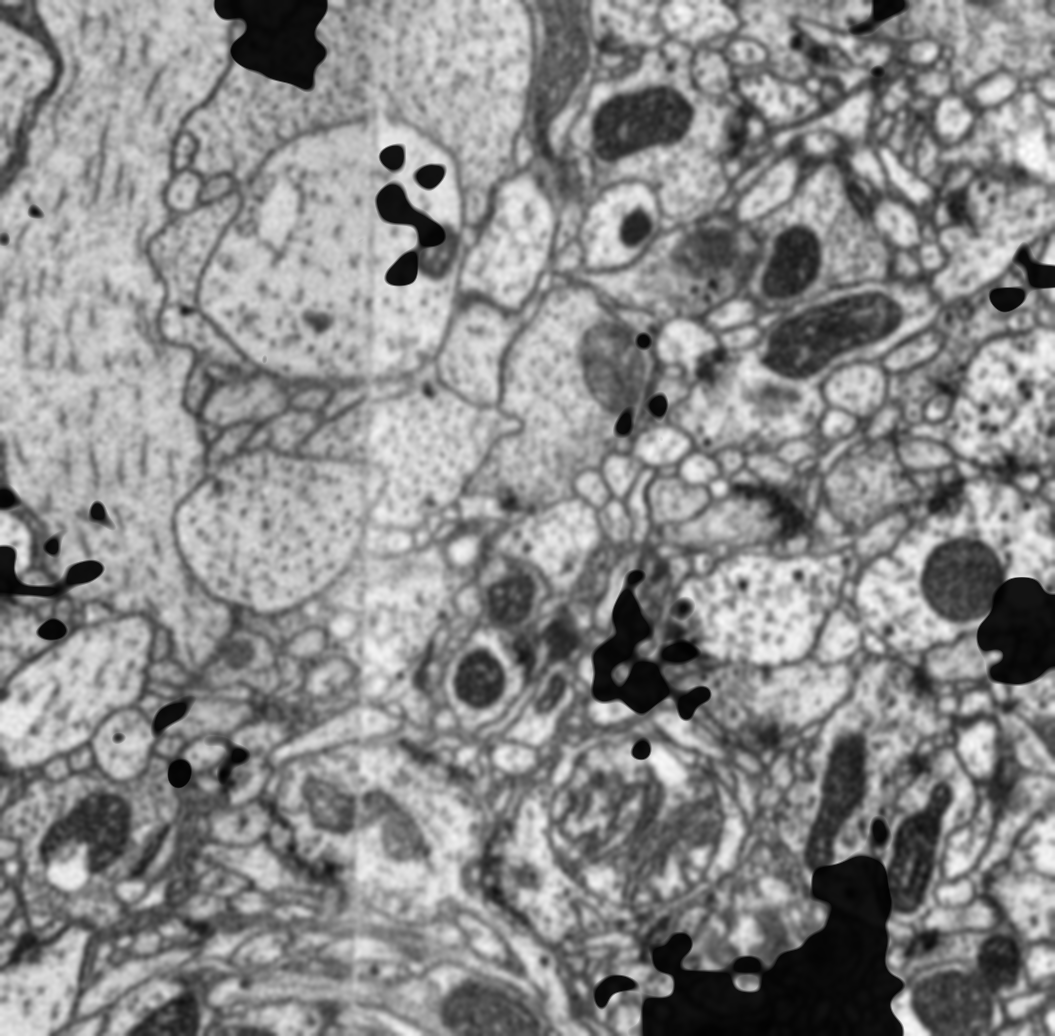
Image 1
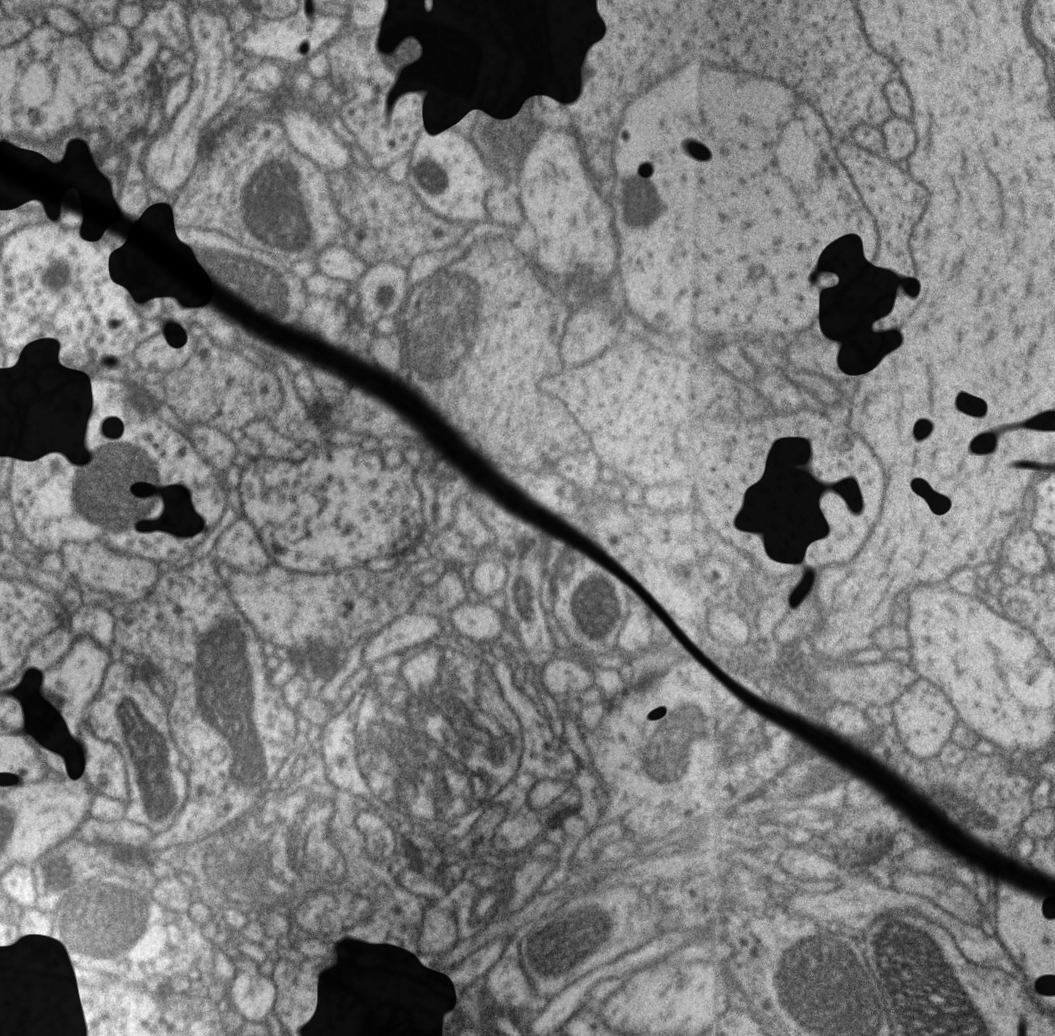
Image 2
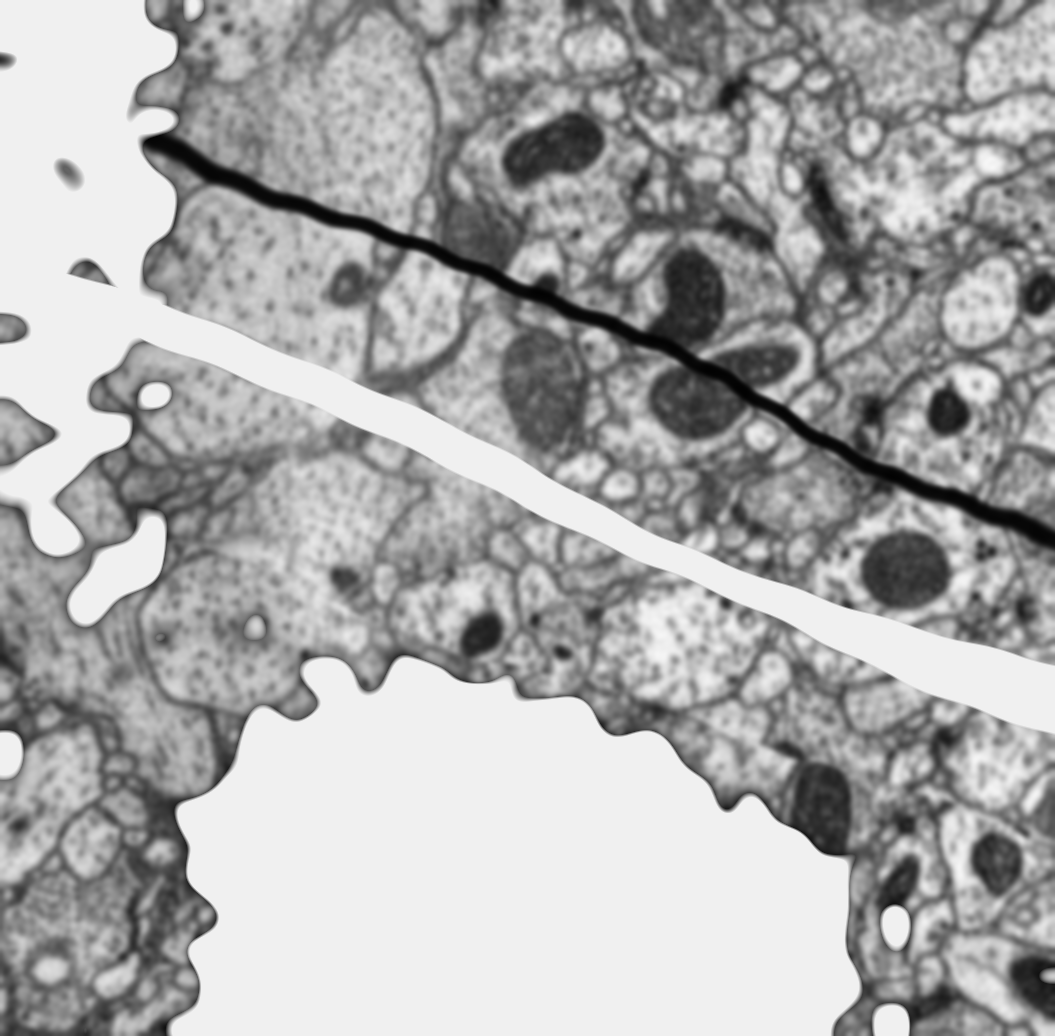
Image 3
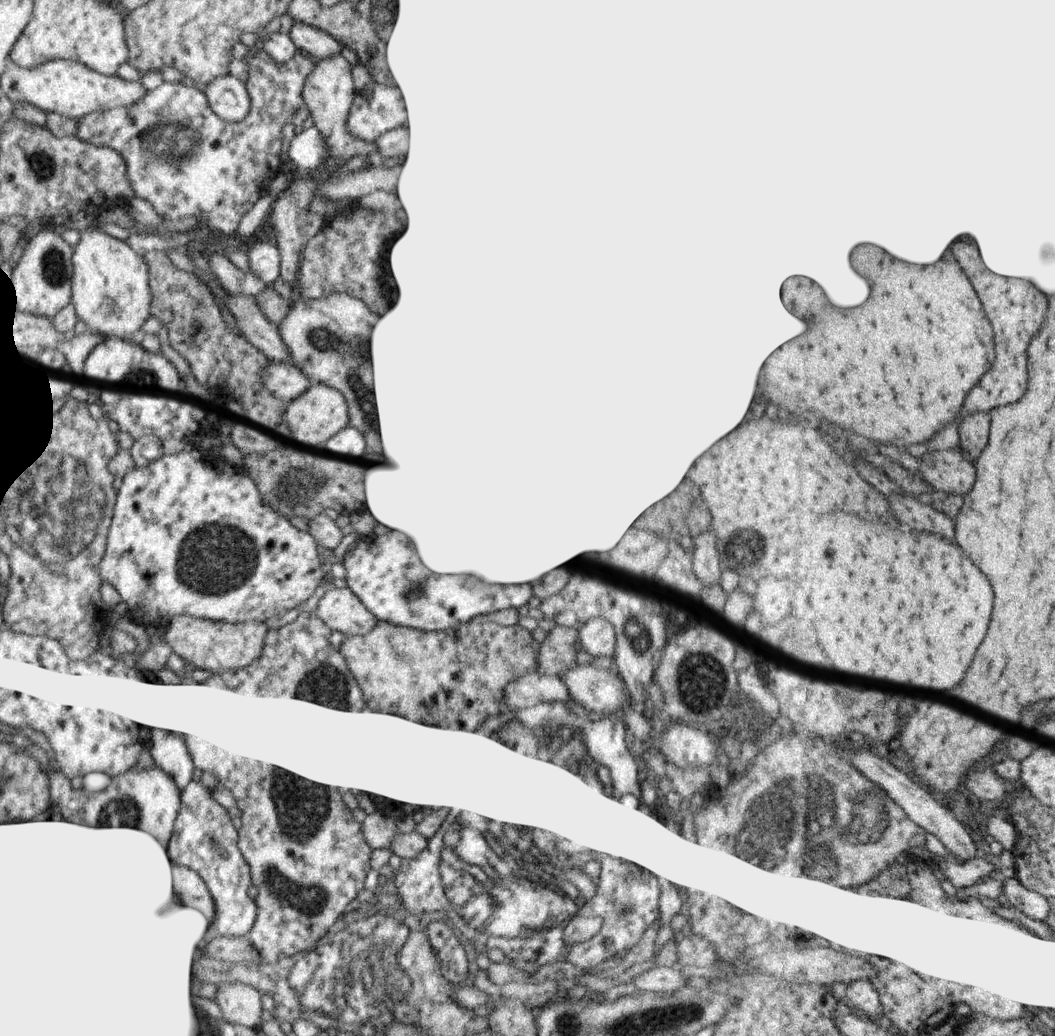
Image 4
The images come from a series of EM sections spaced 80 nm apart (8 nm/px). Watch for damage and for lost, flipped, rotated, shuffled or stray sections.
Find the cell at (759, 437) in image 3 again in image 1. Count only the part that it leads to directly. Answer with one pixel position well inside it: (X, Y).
(838, 424)

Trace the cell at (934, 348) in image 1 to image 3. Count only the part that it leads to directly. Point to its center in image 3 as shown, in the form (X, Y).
(815, 400)

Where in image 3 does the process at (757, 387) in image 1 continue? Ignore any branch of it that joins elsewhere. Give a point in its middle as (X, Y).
(669, 413)

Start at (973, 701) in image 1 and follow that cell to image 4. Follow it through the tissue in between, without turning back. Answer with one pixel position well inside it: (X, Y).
(166, 749)

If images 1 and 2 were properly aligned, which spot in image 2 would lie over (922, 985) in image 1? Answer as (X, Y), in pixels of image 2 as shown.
(136, 899)

